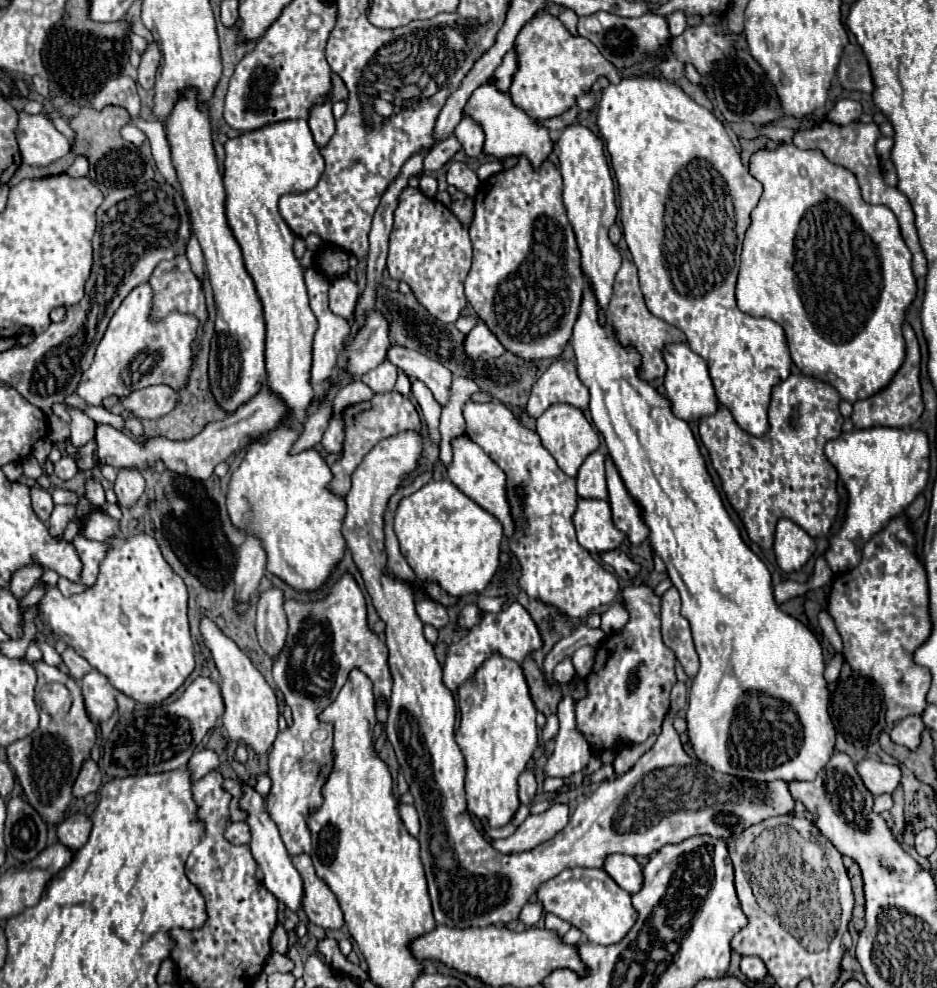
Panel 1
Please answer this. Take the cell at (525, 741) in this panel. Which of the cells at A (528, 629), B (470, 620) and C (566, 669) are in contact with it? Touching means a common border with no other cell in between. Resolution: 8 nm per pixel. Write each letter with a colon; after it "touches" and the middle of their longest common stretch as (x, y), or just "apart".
A: touches (482, 664)
B: apart
C: apart

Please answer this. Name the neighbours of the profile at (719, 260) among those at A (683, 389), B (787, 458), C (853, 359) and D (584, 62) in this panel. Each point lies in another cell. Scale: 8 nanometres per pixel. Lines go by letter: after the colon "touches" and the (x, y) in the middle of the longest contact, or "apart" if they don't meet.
A: touches (707, 370)
B: touches (767, 413)
C: touches (739, 267)
D: touches (618, 82)

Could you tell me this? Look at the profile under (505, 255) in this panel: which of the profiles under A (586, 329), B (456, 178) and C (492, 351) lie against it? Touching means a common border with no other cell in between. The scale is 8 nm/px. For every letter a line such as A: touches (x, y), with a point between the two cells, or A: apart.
A: touches (578, 312)
B: touches (477, 190)
C: touches (493, 334)

